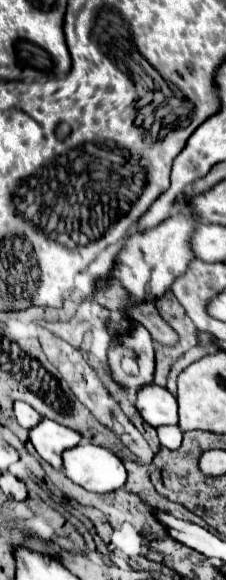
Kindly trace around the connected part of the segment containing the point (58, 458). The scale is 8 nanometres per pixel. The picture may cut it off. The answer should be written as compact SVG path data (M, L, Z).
M44 418L36 428L32 428L30 440L32 440L36 452L52 468L58 470L58 468L62 468L62 452L78 446L82 442L82 436L68 426L62 426L54 420Z

